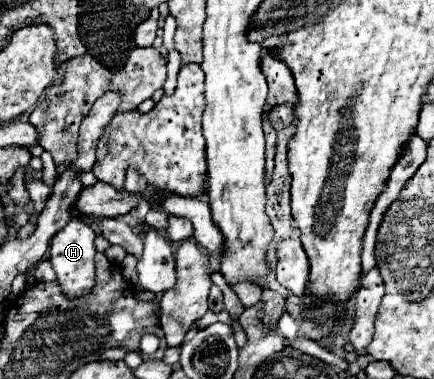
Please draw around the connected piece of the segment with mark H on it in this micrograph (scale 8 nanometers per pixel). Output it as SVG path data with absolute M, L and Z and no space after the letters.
M72 218L66 228L62 228L60 232L54 234L52 242L50 242L50 262L54 264L56 270L56 280L62 286L62 290L66 292L66 296L74 298L74 296L82 296L84 292L88 292L94 286L94 230L92 226L84 224L80 218Z

